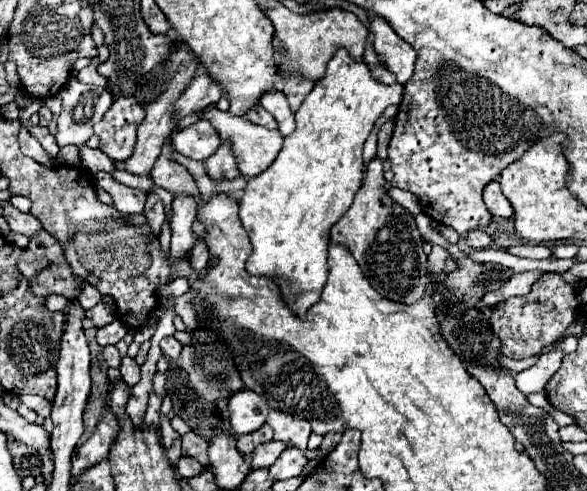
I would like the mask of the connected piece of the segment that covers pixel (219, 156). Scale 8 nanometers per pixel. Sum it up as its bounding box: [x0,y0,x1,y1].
[204,142,240,178]

